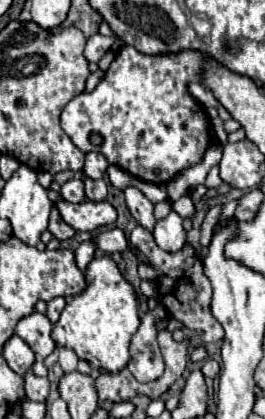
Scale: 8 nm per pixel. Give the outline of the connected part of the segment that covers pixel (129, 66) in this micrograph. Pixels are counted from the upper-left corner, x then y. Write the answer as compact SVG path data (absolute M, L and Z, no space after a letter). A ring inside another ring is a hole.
M123 46L115 60L111 62L109 70L105 72L103 80L97 84L97 88L87 94L75 96L61 114L61 128L71 138L71 142L83 152L99 152L103 154L111 164L119 166L127 174L151 182L151 184L167 184L175 178L175 174L199 164L205 158L205 152L213 144L213 134L209 126L209 116L201 110L201 104L191 96L189 84L197 82L203 84L203 66L205 58L201 52L185 50L175 56L145 56L139 54L133 46ZM99 132L105 140L101 148L95 148L89 142L89 134Z

